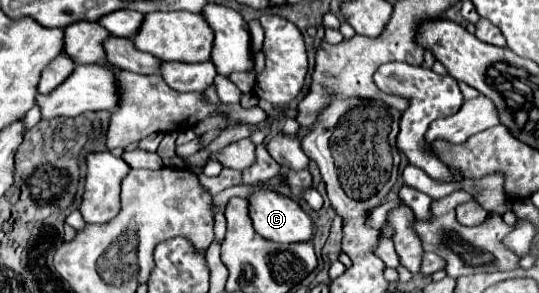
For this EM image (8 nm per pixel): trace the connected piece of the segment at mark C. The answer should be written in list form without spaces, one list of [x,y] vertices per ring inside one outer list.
[[[261,190],[249,198],[249,204],[253,226],[265,240],[279,244],[313,240],[315,222],[291,198],[271,190]]]

